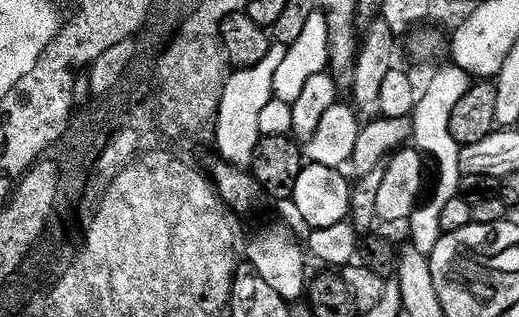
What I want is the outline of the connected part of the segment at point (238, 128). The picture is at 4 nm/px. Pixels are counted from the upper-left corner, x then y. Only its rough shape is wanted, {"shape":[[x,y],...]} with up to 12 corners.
{"shape":[[271,42],[221,93],[216,147],[247,168],[287,46]]}

